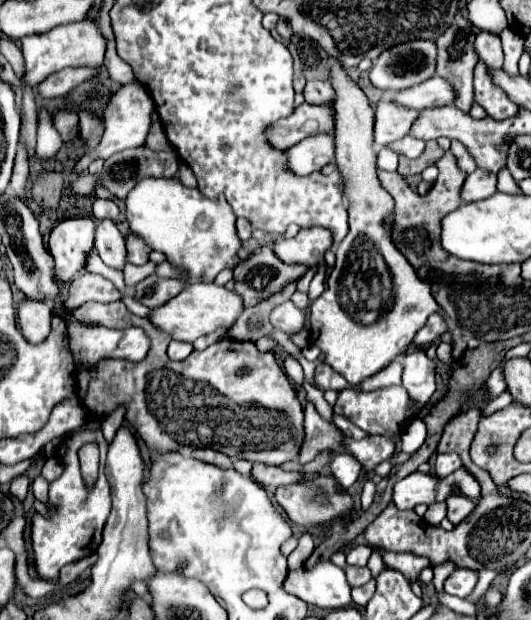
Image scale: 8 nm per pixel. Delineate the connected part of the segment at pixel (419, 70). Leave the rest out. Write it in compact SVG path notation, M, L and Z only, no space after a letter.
M413 40L383 52L369 72L375 86L383 90L403 90L435 74L437 48L431 40Z

